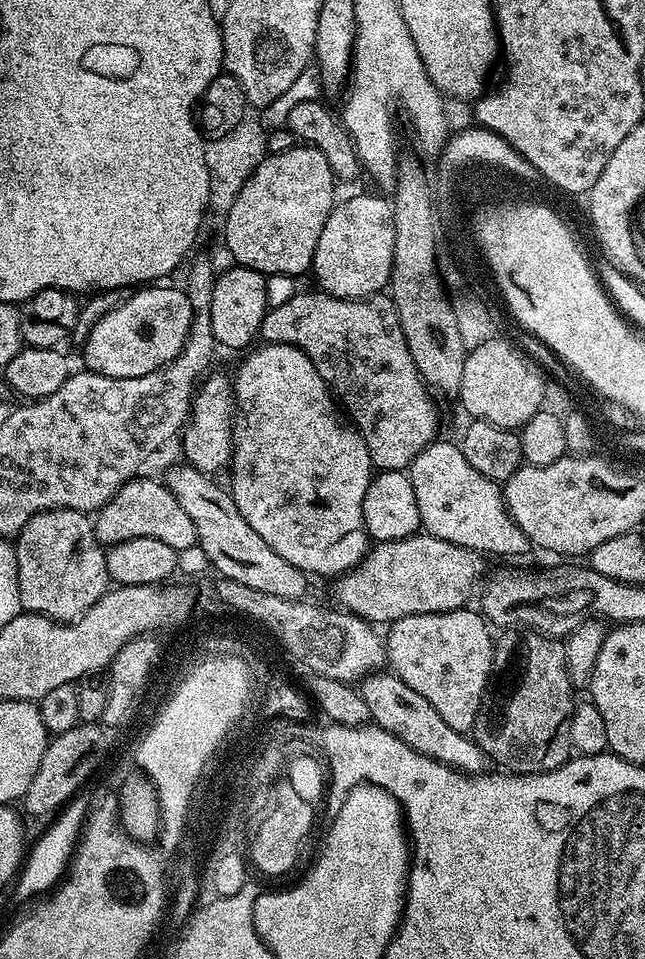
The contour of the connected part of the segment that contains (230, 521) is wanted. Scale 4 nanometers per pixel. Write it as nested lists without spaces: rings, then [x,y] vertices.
[[[186,462],[179,463],[169,470],[166,483],[174,498],[178,498],[178,506],[190,514],[190,522],[194,522],[196,531],[196,543],[206,550],[206,558],[210,558],[212,568],[220,571],[223,579],[242,582],[242,586],[287,600],[305,599],[308,596],[309,577],[298,566],[286,562],[282,554],[274,554],[274,550],[270,550],[270,546],[266,546],[266,542],[254,534],[250,522],[246,522],[238,506],[234,506],[229,489],[219,488],[209,473],[199,472]]]

